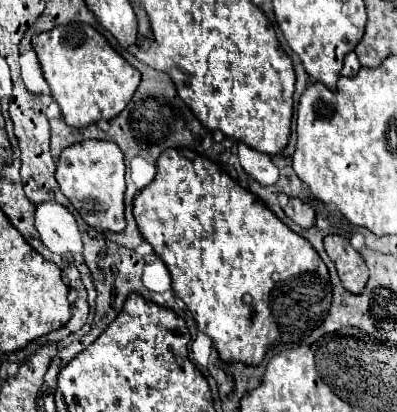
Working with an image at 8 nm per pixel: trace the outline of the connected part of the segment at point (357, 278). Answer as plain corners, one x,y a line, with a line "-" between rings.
341,234
325,236
325,252
333,260
343,286
353,294
361,294
369,278
369,270
363,256

